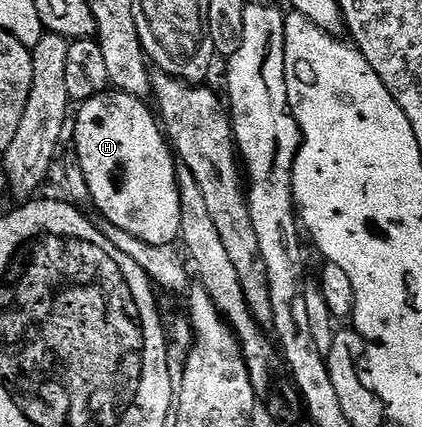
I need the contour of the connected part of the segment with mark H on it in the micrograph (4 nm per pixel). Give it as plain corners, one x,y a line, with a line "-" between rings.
118,90
108,91
81,104
79,121
75,124
74,151
78,153
94,206
100,208
102,219
127,231
141,242
152,246
174,245
180,239
181,206
179,183
175,180
177,160
161,131
161,124
137,96

